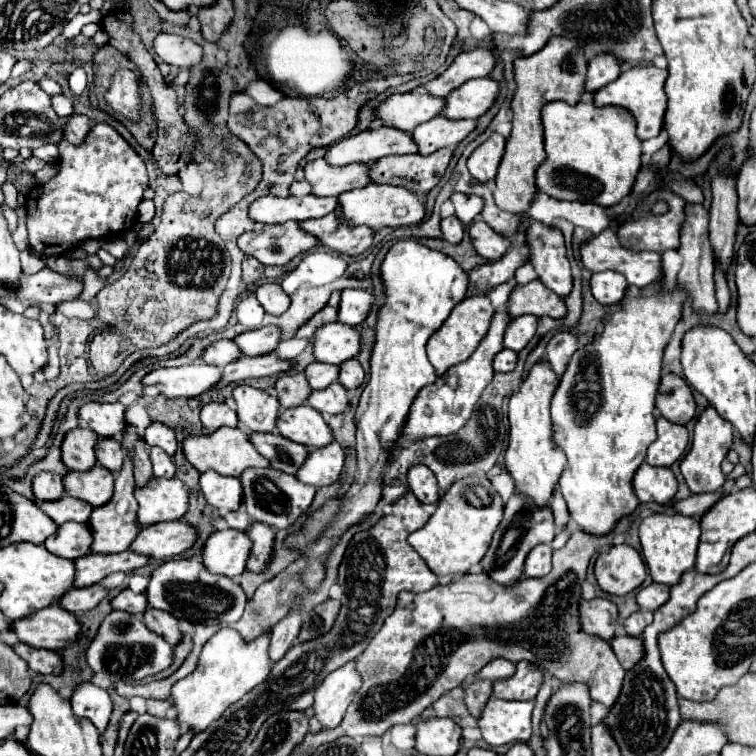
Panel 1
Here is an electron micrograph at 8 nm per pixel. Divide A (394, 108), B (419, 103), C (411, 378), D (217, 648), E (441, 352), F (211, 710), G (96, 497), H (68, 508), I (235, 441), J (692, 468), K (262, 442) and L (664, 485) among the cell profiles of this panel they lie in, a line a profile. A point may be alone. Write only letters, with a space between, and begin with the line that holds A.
A B
C
D F
E
G
H
I
J
K
L

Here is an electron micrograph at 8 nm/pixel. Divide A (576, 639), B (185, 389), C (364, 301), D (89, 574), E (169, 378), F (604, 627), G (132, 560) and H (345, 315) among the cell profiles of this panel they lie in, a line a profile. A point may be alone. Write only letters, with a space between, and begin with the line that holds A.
A
B E
C H
D G
F

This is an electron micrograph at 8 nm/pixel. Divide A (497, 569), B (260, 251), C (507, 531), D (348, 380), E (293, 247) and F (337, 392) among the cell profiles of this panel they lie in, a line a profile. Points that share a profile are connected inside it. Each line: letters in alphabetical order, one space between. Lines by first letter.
A C
B E
D
F

